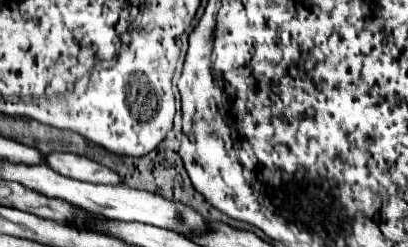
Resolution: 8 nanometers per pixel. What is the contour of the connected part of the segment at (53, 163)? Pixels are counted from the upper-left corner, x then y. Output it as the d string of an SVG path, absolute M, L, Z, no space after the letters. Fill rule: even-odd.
M48 153L44 155L44 161L50 169L64 177L72 177L76 181L86 183L102 183L102 185L118 185L120 177L110 171L108 167L76 153Z

